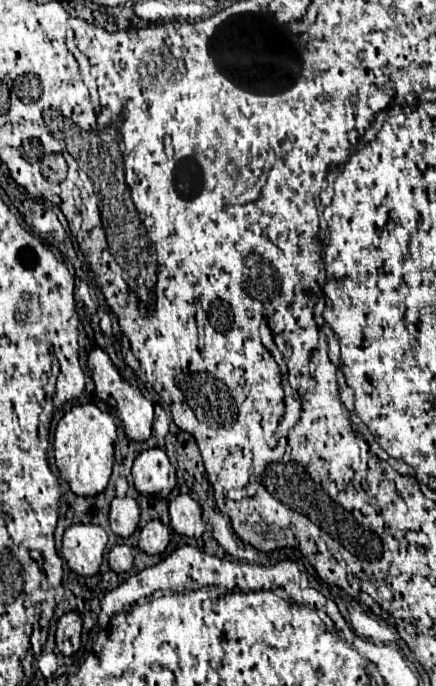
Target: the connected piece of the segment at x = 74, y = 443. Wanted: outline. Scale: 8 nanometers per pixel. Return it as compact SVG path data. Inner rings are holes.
M75 405L63 415L57 425L53 451L61 477L69 483L75 495L99 495L111 477L113 467L113 443L115 443L117 425L109 413L103 413L95 405Z

